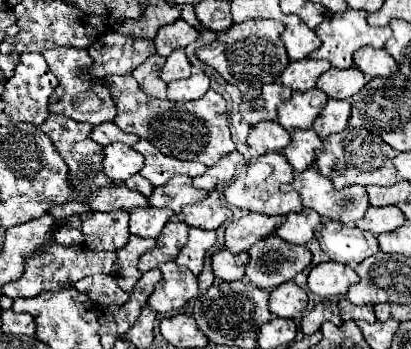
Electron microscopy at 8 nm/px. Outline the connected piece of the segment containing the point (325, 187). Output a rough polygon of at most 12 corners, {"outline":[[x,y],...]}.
{"outline":[[316,166],[286,188],[304,208],[354,226],[368,208],[364,186],[336,190]]}

